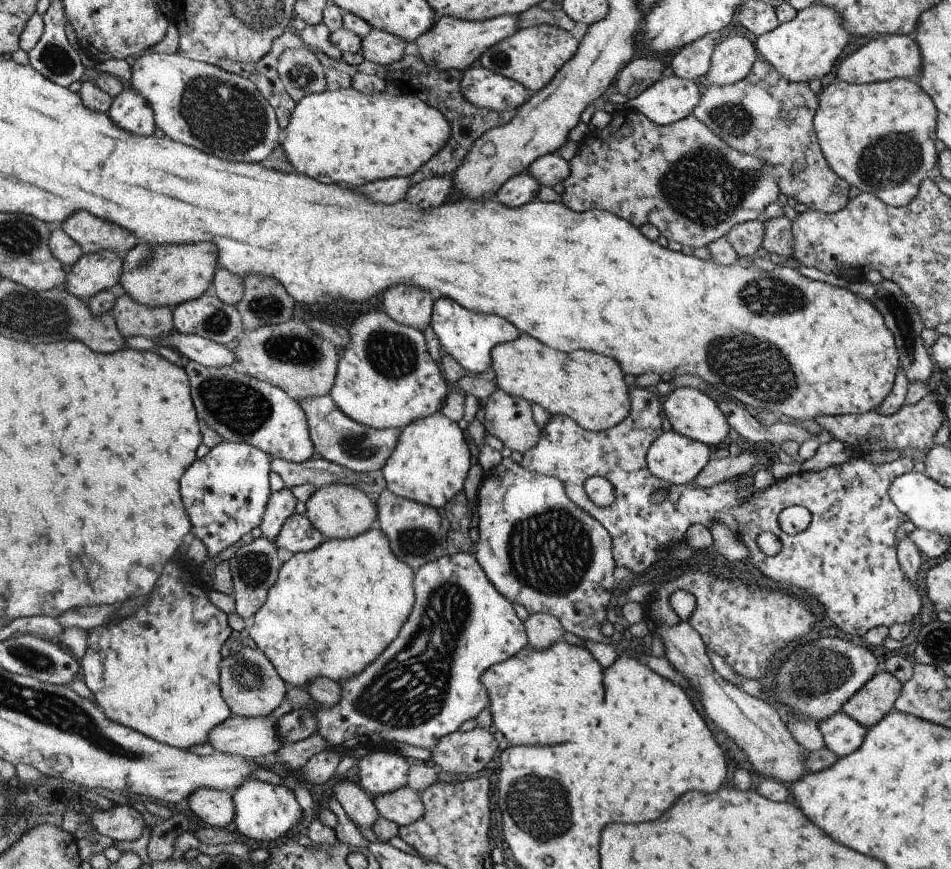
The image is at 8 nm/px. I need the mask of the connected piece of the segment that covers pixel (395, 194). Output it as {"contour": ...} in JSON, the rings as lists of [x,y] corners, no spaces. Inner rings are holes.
{"contour":[[[394,177],[389,179],[380,179],[373,183],[366,183],[362,187],[357,187],[357,192],[366,194],[372,202],[380,204],[396,204],[404,200],[406,192],[411,187],[408,177]]]}

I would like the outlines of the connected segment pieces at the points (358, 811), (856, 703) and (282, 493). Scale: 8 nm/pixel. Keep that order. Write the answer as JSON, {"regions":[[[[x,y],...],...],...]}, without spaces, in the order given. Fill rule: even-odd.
{"regions":[[[[346,777],[339,780],[333,788],[335,797],[350,817],[350,820],[359,828],[371,828],[374,821],[380,817],[370,796],[359,784],[349,781]]],[[[876,673],[843,704],[841,710],[869,729],[894,710],[902,687],[903,684],[892,673]]],[[[284,487],[282,490],[274,491],[270,496],[268,506],[265,508],[264,518],[255,531],[256,535],[268,537],[275,542],[281,532],[281,528],[295,513],[296,496],[292,493],[291,487]]]]}

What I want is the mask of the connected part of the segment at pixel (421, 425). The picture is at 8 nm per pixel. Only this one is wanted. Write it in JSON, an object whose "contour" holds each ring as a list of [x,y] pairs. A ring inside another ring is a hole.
{"contour":[[[440,410],[401,429],[396,446],[381,471],[390,492],[438,509],[463,490],[473,452],[458,423]]]}

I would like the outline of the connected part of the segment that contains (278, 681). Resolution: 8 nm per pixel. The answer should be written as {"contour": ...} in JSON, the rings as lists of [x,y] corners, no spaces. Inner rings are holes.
{"contour":[[[254,645],[241,647],[221,664],[221,692],[232,714],[243,717],[268,717],[282,700],[289,697],[288,684],[281,677],[272,661]]]}

